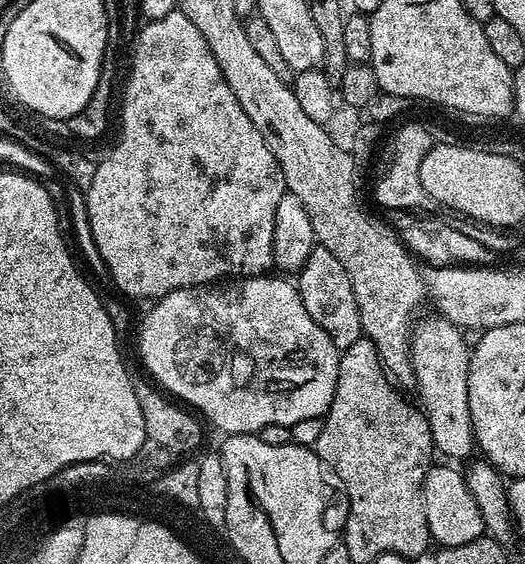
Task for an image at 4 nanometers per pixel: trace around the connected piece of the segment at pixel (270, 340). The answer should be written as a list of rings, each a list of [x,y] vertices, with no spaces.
[[[265,273],[253,275],[251,278],[240,277],[235,281],[217,281],[211,285],[179,288],[177,291],[157,298],[140,323],[140,359],[144,362],[145,369],[153,375],[151,378],[169,396],[175,397],[181,404],[195,409],[205,420],[208,418],[224,435],[250,435],[263,432],[263,427],[272,426],[288,429],[298,421],[323,416],[329,405],[332,404],[334,389],[338,381],[341,352],[337,351],[334,341],[330,341],[330,337],[326,337],[326,333],[322,333],[322,329],[318,329],[314,317],[310,317],[310,313],[306,313],[306,305],[302,305],[299,286],[295,282],[286,283],[282,279],[271,279],[270,276],[271,274]]]

